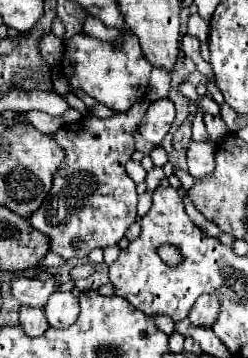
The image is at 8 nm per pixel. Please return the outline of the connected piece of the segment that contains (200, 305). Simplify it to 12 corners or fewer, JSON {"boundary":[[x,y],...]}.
{"boundary":[[201,295],[191,307],[193,325],[213,325],[219,303],[215,295]]}

